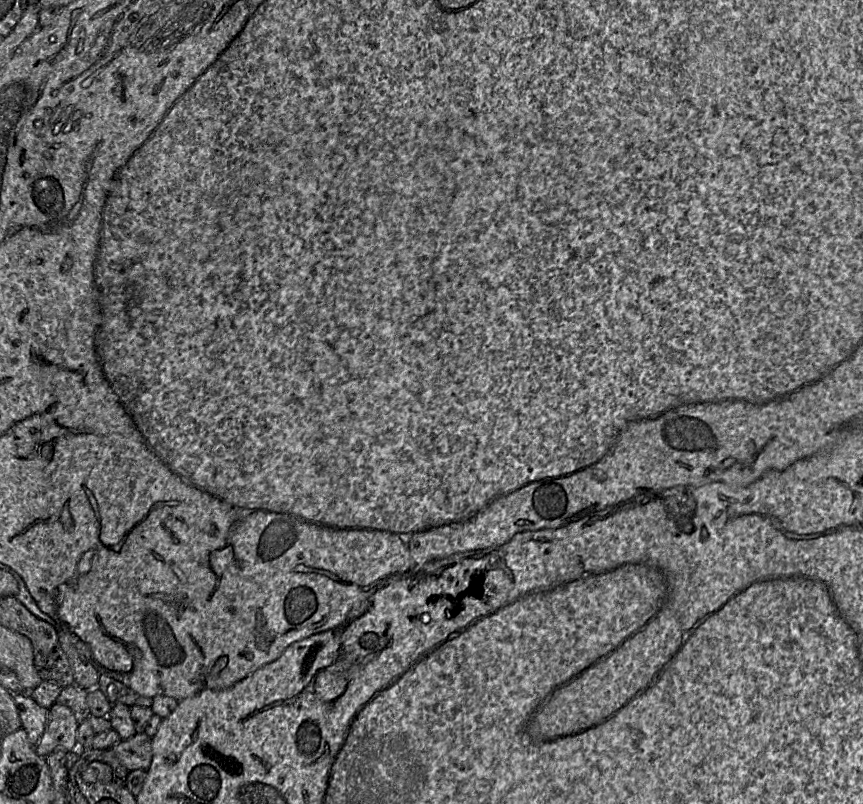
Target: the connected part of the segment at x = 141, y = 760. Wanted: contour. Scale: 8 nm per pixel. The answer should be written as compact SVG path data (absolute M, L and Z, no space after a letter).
M136 733L126 740L120 740L111 749L121 763L129 770L147 770L152 761L152 738L145 733Z

